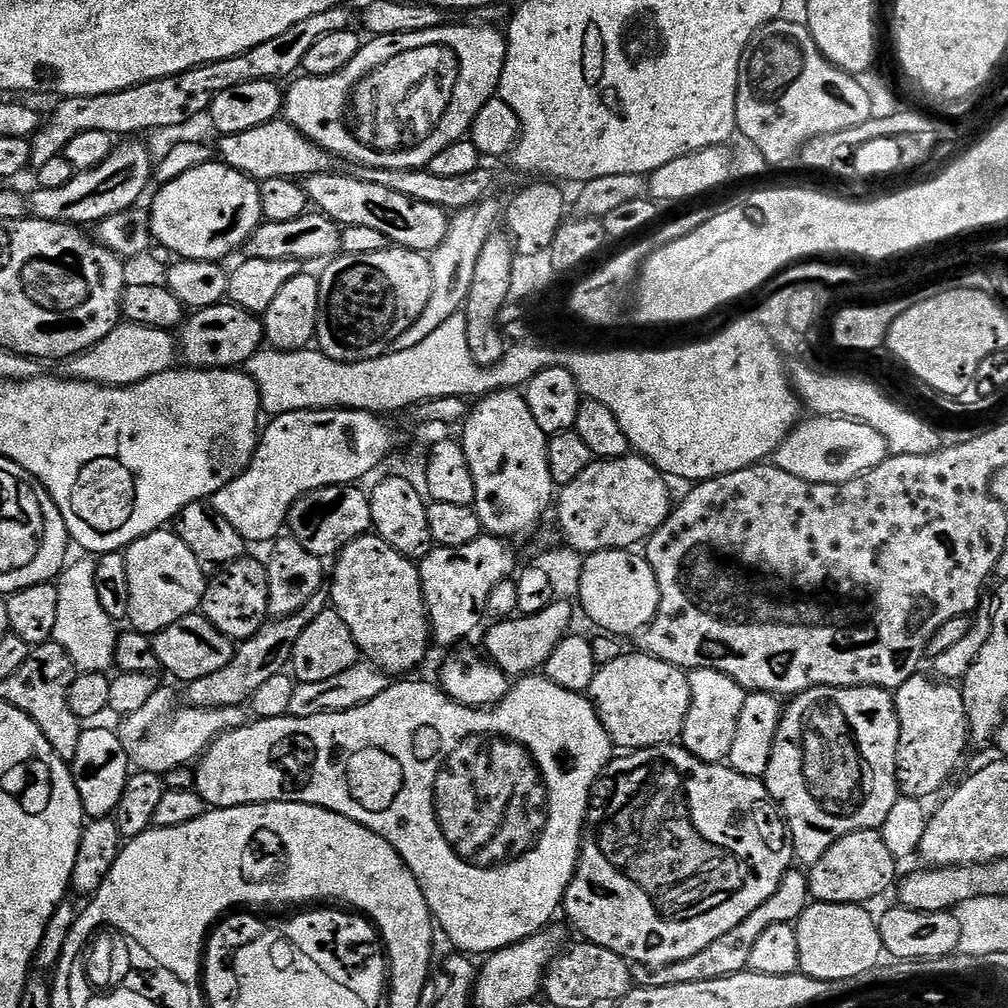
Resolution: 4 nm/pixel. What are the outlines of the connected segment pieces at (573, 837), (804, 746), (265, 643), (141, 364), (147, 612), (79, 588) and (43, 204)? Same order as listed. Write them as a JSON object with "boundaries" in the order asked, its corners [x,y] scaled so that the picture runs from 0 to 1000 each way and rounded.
{"boundaries":[[[[525,669],[519,673],[513,674],[511,678],[505,682],[502,692],[498,692],[498,696],[488,699],[487,702],[463,702],[442,689],[439,683],[432,678],[424,679],[421,675],[409,675],[413,673],[401,673],[396,677],[386,678],[381,687],[375,688],[373,692],[368,692],[362,698],[355,698],[351,702],[339,703],[337,705],[323,706],[312,709],[312,711],[292,711],[287,708],[280,711],[268,711],[266,713],[251,713],[246,716],[241,722],[232,723],[230,725],[221,726],[214,731],[214,734],[207,739],[206,743],[198,750],[196,757],[193,759],[193,785],[197,786],[198,791],[202,793],[203,799],[210,802],[235,802],[236,800],[244,800],[245,798],[271,798],[272,796],[284,796],[285,798],[307,798],[308,800],[315,800],[327,804],[331,808],[339,808],[343,812],[347,812],[351,815],[355,815],[359,819],[363,819],[367,823],[371,823],[371,827],[375,827],[379,831],[383,831],[383,835],[387,835],[387,839],[391,839],[391,843],[395,843],[395,847],[403,855],[403,859],[411,867],[411,871],[415,875],[415,879],[419,883],[419,887],[425,896],[425,902],[429,904],[429,912],[438,924],[444,928],[444,933],[449,937],[451,943],[456,946],[467,946],[472,950],[480,950],[485,946],[504,940],[508,937],[518,935],[522,931],[532,928],[533,925],[539,925],[545,919],[544,916],[548,913],[548,908],[551,905],[557,904],[560,888],[565,879],[565,875],[571,866],[571,857],[575,854],[575,831],[579,828],[579,815],[583,813],[583,795],[587,788],[587,781],[590,780],[592,773],[599,766],[599,761],[605,757],[609,750],[609,739],[607,734],[601,728],[601,724],[597,720],[597,716],[593,712],[591,702],[587,699],[586,693],[582,689],[574,687],[566,687],[565,685],[558,685],[558,681],[554,681],[550,677],[546,677],[543,671],[539,669]]],[[[812,681],[799,687],[793,687],[785,691],[777,703],[774,719],[768,732],[768,740],[764,748],[764,760],[757,770],[757,775],[762,779],[762,787],[770,795],[786,831],[786,844],[789,852],[805,859],[831,835],[839,827],[847,827],[851,823],[863,823],[864,821],[876,822],[879,811],[883,804],[887,804],[889,795],[894,793],[893,779],[889,777],[889,749],[891,748],[891,732],[893,731],[893,717],[889,711],[889,695],[886,688],[880,683],[824,683],[823,681]]],[[[318,585],[296,605],[287,611],[275,611],[267,614],[256,625],[254,631],[241,636],[231,646],[230,655],[220,665],[215,665],[212,669],[204,669],[204,673],[196,673],[186,680],[186,697],[191,702],[222,702],[239,701],[245,699],[251,693],[254,686],[272,670],[281,668],[287,662],[290,646],[296,637],[296,629],[315,613],[321,604],[326,602],[327,591],[324,586]]],[[[120,319],[114,327],[105,331],[89,347],[79,349],[66,358],[66,372],[73,377],[84,377],[90,381],[106,381],[108,385],[124,385],[141,379],[153,371],[164,368],[163,341],[173,337],[171,329],[162,329],[149,323],[137,323]]],[[[171,526],[150,528],[127,541],[125,545],[125,573],[129,573],[127,615],[134,626],[144,629],[154,629],[165,621],[177,617],[177,613],[191,610],[197,604],[204,582],[204,569],[200,565],[196,554],[192,554],[192,550],[188,550],[188,542],[185,542],[185,538],[181,538]]],[[[91,554],[83,555],[87,556],[73,557],[74,555],[72,555],[58,572],[58,578],[56,579],[58,585],[58,614],[54,616],[52,635],[60,639],[62,645],[65,645],[65,649],[69,649],[73,661],[79,667],[106,668],[108,666],[107,662],[110,664],[115,658],[117,619],[116,616],[109,613],[109,609],[105,609],[105,605],[101,605],[101,597],[97,597],[97,581],[93,581],[95,556]]],[[[135,141],[120,142],[123,143],[120,147],[119,144],[112,146],[109,157],[105,157],[105,161],[101,161],[101,165],[90,167],[84,171],[75,171],[69,177],[69,181],[65,181],[65,185],[62,185],[58,188],[37,186],[36,190],[29,189],[26,194],[29,211],[37,218],[54,220],[57,224],[94,224],[107,214],[124,210],[126,206],[136,205],[140,201],[139,193],[146,188],[147,182],[149,184],[152,182],[153,155],[150,155],[141,144],[131,142]]]]}

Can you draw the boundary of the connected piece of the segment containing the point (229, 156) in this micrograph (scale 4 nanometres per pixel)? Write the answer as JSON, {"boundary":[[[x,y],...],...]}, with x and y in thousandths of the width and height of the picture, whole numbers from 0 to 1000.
{"boundary":[[[281,117],[264,121],[252,129],[240,129],[240,133],[218,135],[216,141],[217,158],[255,181],[268,177],[297,180],[299,177],[329,171],[331,167],[331,157],[322,147],[305,139],[291,123]]]}

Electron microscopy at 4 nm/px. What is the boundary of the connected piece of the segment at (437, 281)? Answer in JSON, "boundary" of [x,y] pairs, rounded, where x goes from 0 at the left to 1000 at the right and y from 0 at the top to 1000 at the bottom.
{"boundary":[[[477,200],[447,215],[441,238],[425,254],[429,273],[427,300],[423,300],[423,308],[419,308],[419,312],[415,312],[415,315],[390,339],[388,348],[406,347],[415,342],[415,339],[422,338],[424,333],[431,331],[431,327],[435,327],[435,323],[438,323],[438,319],[450,315],[450,312],[454,312],[461,305],[466,283],[470,281],[470,264],[474,260],[474,252],[478,252],[478,244],[486,233],[484,204]]]}

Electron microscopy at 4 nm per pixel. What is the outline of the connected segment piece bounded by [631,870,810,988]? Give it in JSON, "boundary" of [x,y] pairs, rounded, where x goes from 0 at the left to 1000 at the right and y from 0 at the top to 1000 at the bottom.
{"boundary":[[[783,863],[776,871],[772,883],[768,883],[768,887],[764,887],[764,891],[760,891],[760,895],[756,895],[756,899],[752,899],[752,903],[748,903],[748,907],[736,911],[736,915],[732,915],[732,919],[728,919],[728,923],[724,923],[724,927],[716,927],[716,931],[704,935],[704,938],[700,938],[700,942],[692,942],[692,946],[688,946],[686,950],[677,950],[677,954],[669,954],[665,958],[643,961],[639,956],[627,956],[628,977],[633,980],[673,978],[681,974],[700,974],[708,970],[720,970],[739,963],[742,959],[744,942],[748,942],[748,935],[752,935],[752,930],[762,920],[773,917],[789,918],[798,904],[802,902],[804,896],[802,870],[797,864],[790,864]]]}

